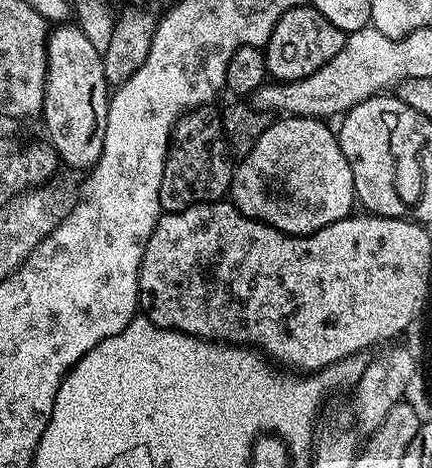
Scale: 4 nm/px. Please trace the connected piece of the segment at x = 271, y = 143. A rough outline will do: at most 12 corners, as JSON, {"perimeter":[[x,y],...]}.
{"perimeter":[[282,115],[236,165],[231,203],[287,236],[355,208],[337,133]]}

